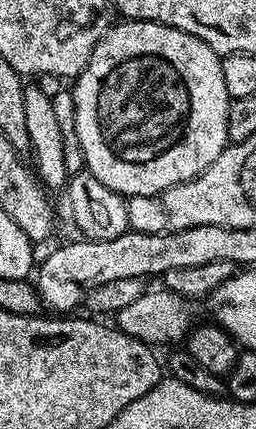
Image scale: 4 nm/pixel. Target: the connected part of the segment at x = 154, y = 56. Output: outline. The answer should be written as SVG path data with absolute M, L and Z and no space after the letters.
M144 19L119 21L106 31L103 40L93 49L83 72L74 80L73 94L75 96L75 124L77 125L77 141L81 145L81 153L85 170L101 185L109 185L118 195L130 197L133 195L156 195L178 183L197 177L227 148L227 118L231 98L225 89L225 77L221 74L222 58L205 41L185 33L181 29L173 29L164 23L150 23Z

